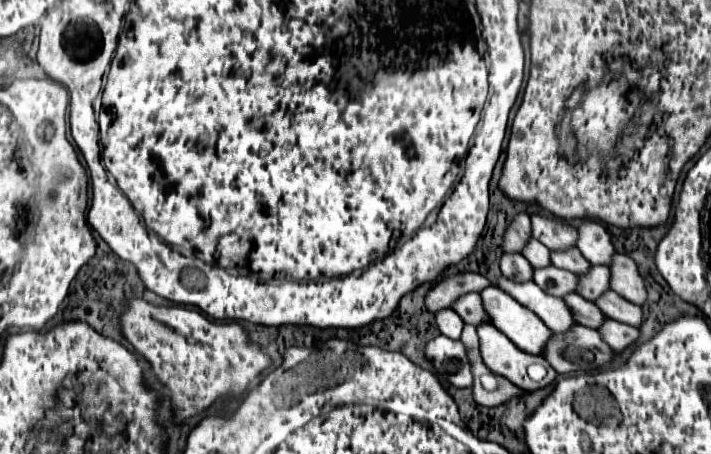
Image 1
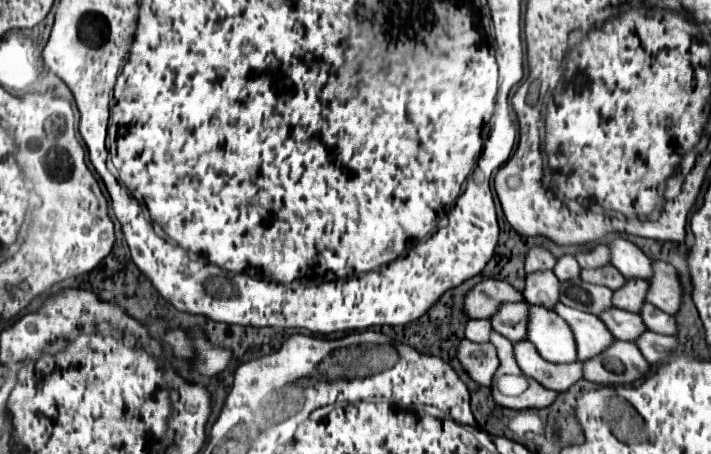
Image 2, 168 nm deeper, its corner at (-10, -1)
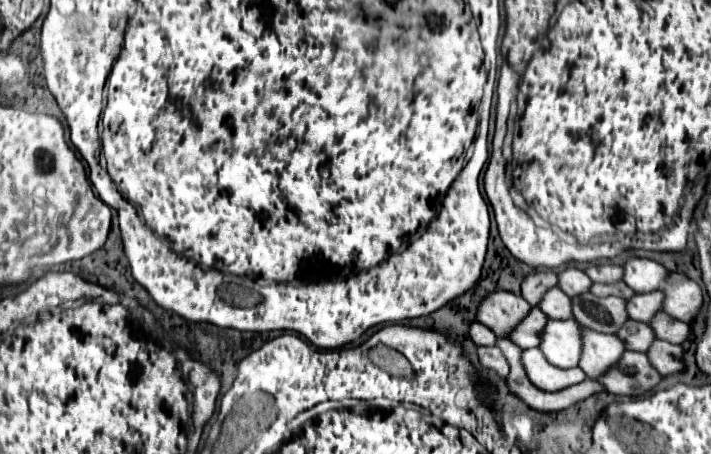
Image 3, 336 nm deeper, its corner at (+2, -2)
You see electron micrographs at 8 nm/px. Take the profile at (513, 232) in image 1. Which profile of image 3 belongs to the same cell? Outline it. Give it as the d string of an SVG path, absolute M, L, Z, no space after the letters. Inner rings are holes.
M534 270L532 274L528 274L524 280L522 280L522 296L524 300L530 304L530 306L536 306L542 298L542 294L556 286L558 284L558 278L556 278L556 272L552 270L546 270L546 272L538 272Z

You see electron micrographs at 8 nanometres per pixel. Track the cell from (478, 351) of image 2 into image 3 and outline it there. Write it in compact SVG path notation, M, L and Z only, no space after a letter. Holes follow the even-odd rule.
M496 346L478 348L478 360L480 360L482 368L492 370L494 374L498 374L498 378L506 378L506 374L508 374L508 362L500 354L500 350L496 350Z

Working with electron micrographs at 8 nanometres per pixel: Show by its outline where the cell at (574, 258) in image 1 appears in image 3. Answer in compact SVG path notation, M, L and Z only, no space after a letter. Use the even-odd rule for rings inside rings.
M620 280L620 282L614 282L614 284L598 284L594 282L590 286L590 292L596 294L596 296L620 296L620 298L630 298L632 290Z

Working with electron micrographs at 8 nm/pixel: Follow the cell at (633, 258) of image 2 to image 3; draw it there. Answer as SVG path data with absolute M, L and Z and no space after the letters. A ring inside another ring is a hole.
M628 258L624 262L624 282L634 290L634 292L648 292L648 290L658 290L660 288L660 278L668 274L664 266L658 262L646 260L646 258Z

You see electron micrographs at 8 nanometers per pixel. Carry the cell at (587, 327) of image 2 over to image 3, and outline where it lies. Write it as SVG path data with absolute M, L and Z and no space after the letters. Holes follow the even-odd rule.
M580 326L582 330L582 356L578 366L586 372L588 378L600 376L612 362L620 360L620 354L626 350L620 338L612 334L600 334L592 328Z

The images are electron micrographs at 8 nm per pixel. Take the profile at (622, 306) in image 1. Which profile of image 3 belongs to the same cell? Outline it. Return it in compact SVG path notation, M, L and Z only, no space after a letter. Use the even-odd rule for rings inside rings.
M658 312L654 314L652 322L650 322L650 328L654 330L654 336L658 340L666 340L670 344L682 344L686 338L688 338L688 332L690 332L690 326L664 314L664 312Z

